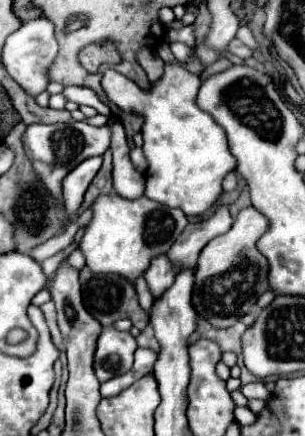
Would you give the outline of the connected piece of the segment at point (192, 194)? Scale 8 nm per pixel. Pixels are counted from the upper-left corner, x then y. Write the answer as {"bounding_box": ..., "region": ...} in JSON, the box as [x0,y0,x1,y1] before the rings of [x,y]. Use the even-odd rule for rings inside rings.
{"bounding_box":[103,64,237,216],"region":[[[181,64],[165,66],[165,74],[149,90],[141,90],[129,78],[115,70],[103,74],[103,90],[109,100],[125,112],[141,114],[143,120],[143,154],[149,160],[145,196],[169,206],[181,208],[185,216],[199,216],[207,212],[221,196],[223,178],[235,170],[237,160],[229,152],[225,130],[203,112],[195,98],[201,86],[199,76],[185,70]]]}

